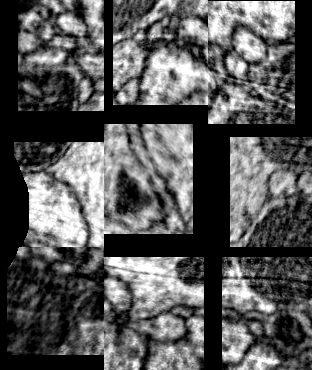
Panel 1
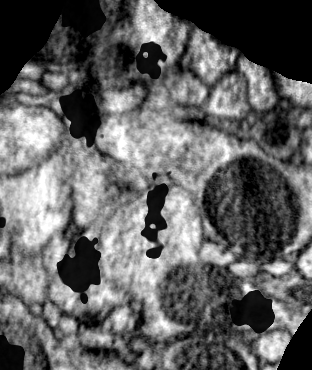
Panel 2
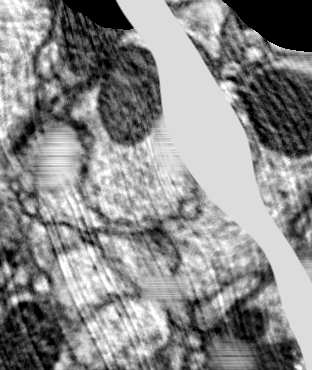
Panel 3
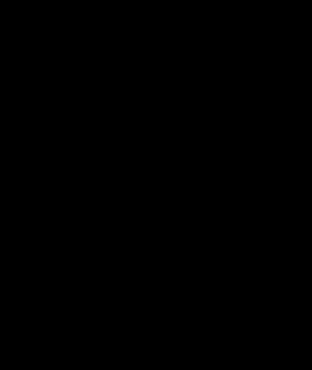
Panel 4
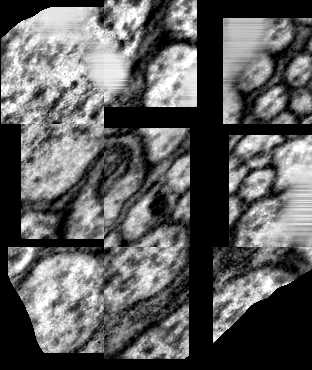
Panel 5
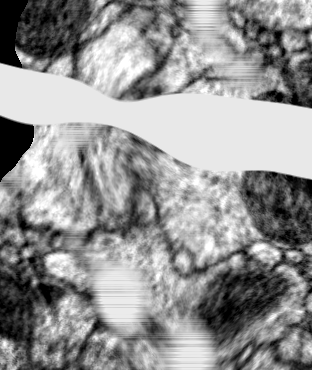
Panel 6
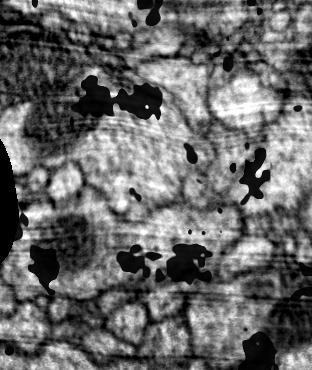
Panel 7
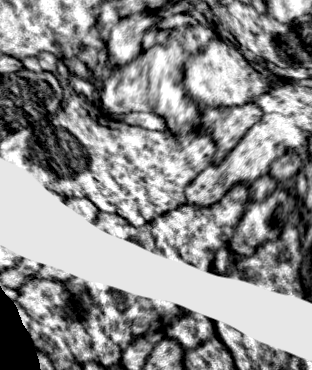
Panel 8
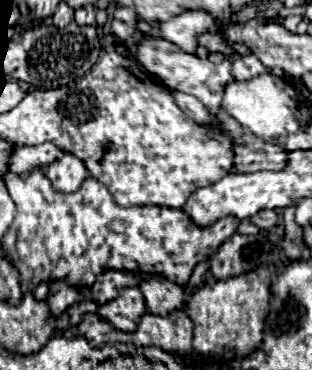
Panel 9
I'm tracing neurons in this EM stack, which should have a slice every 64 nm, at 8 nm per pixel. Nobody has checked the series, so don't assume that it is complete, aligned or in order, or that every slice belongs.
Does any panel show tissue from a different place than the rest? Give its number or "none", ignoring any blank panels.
5

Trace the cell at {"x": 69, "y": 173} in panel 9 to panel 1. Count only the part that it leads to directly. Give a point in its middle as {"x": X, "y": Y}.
{"x": 279, "y": 182}

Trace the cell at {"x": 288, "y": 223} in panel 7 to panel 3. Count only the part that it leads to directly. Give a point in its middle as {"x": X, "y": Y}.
{"x": 176, "y": 360}

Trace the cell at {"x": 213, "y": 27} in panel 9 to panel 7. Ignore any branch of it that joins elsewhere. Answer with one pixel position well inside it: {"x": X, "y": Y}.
{"x": 166, "y": 44}

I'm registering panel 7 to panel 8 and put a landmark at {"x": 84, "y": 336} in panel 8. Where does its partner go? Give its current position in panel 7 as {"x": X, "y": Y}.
{"x": 64, "y": 271}

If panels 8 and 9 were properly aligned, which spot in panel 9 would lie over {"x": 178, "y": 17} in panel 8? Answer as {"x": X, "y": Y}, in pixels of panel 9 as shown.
{"x": 236, "y": 49}

